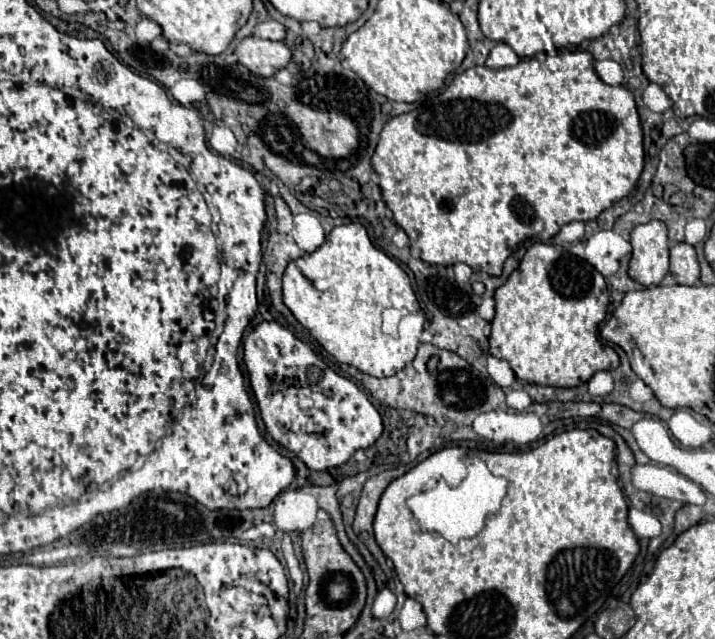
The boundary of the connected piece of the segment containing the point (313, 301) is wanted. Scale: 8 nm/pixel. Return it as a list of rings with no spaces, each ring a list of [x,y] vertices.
[[[343,224],[343,226],[335,226],[335,228],[327,234],[325,242],[323,242],[315,252],[305,254],[305,256],[301,256],[301,258],[289,262],[289,266],[285,268],[285,274],[283,274],[283,304],[293,312],[293,316],[297,318],[297,322],[299,322],[303,328],[307,328],[309,334],[311,334],[337,362],[349,364],[349,366],[353,366],[353,368],[357,368],[357,370],[361,370],[361,372],[365,372],[365,374],[369,374],[369,376],[375,376],[375,378],[393,376],[393,374],[397,374],[399,370],[403,370],[405,364],[409,364],[409,362],[415,358],[415,354],[417,354],[419,332],[421,332],[423,328],[417,328],[417,332],[401,332],[399,338],[393,338],[393,336],[387,336],[387,334],[381,332],[381,314],[383,314],[383,310],[387,310],[387,308],[407,308],[409,312],[421,312],[421,306],[419,306],[419,302],[417,302],[417,298],[415,298],[415,292],[413,292],[413,288],[411,288],[411,282],[409,282],[409,276],[405,274],[405,270],[403,270],[391,256],[387,256],[383,250],[379,250],[379,248],[375,248],[375,246],[371,244],[369,234],[367,234],[367,230],[365,230],[363,224]]]

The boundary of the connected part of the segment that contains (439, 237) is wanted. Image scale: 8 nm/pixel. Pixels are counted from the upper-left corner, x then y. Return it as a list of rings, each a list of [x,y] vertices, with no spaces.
[[[575,50],[557,56],[547,56],[546,53],[540,52],[533,58],[522,59],[517,66],[511,68],[493,70],[489,66],[473,66],[457,74],[453,82],[445,88],[445,92],[427,100],[417,110],[395,116],[385,124],[373,156],[373,168],[381,178],[379,186],[387,206],[393,210],[397,226],[401,226],[407,232],[411,246],[417,246],[417,250],[421,252],[421,260],[443,266],[463,262],[473,270],[479,268],[481,272],[487,272],[491,276],[501,276],[503,262],[513,254],[513,250],[517,250],[517,246],[523,240],[537,238],[547,242],[561,230],[563,224],[573,220],[595,220],[605,208],[629,196],[643,172],[643,160],[643,130],[639,124],[633,94],[623,86],[605,84],[593,70],[593,56],[585,50]]]

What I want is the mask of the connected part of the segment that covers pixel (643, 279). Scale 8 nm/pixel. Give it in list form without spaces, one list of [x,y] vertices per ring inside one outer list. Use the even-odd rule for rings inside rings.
[[[651,220],[647,224],[635,226],[635,230],[631,232],[631,246],[633,246],[633,252],[631,252],[631,262],[629,262],[629,276],[643,286],[659,284],[669,272],[667,226],[661,220]]]

